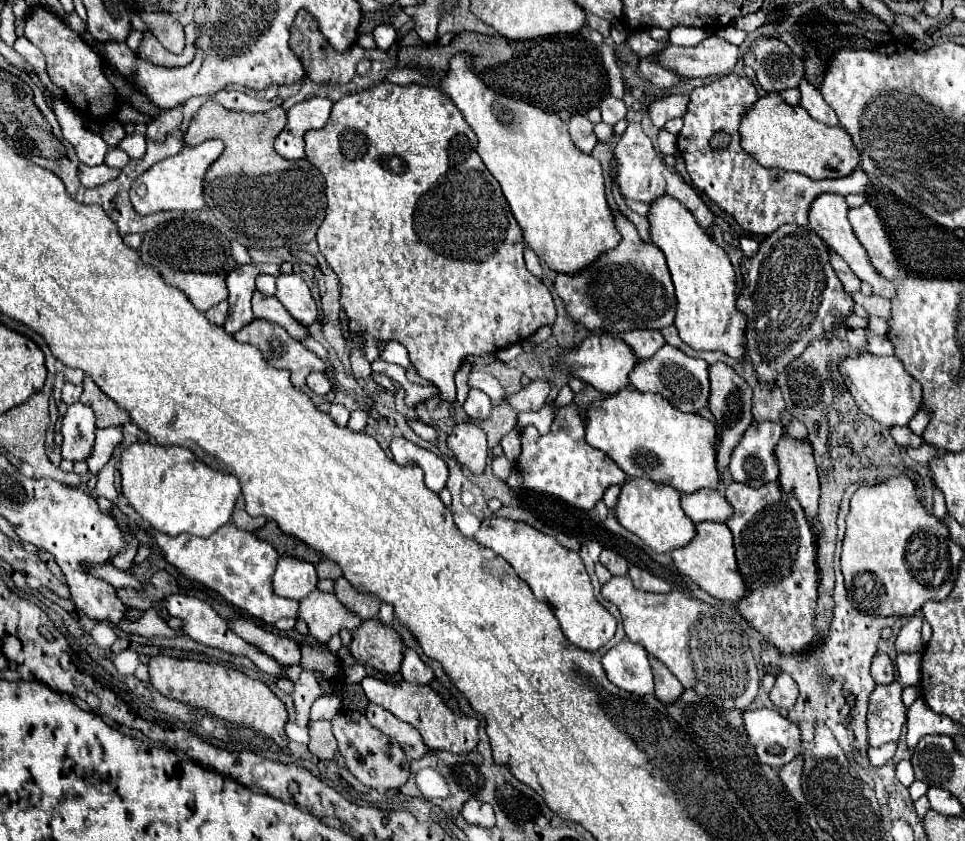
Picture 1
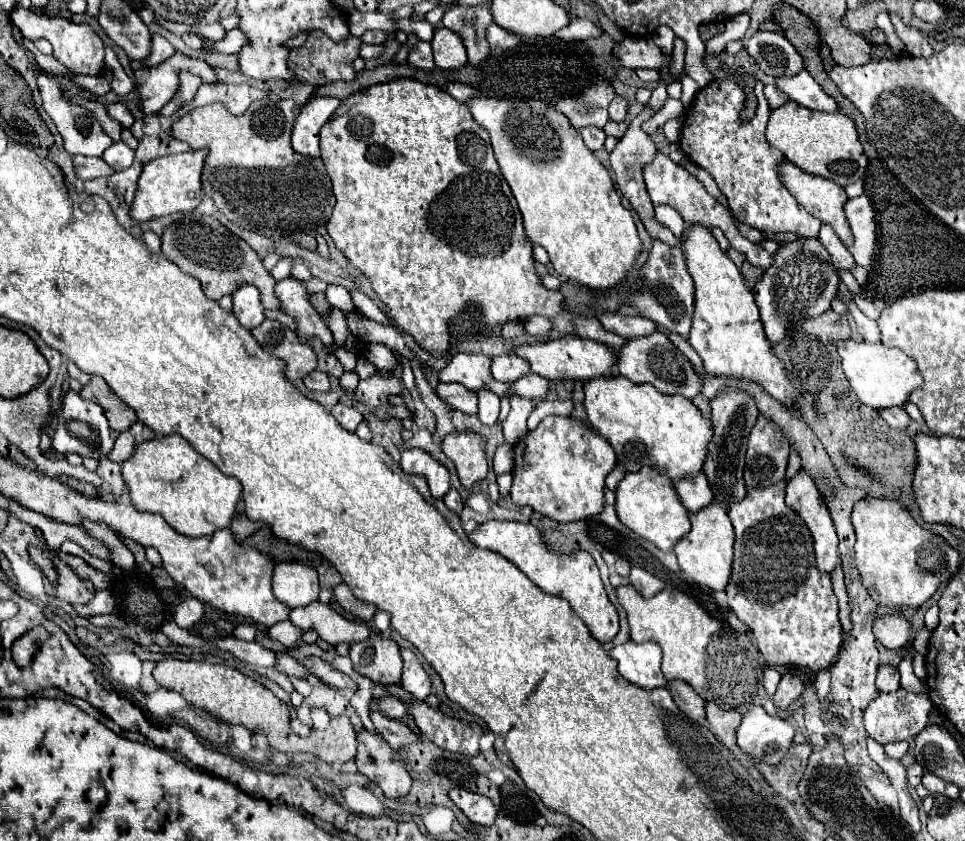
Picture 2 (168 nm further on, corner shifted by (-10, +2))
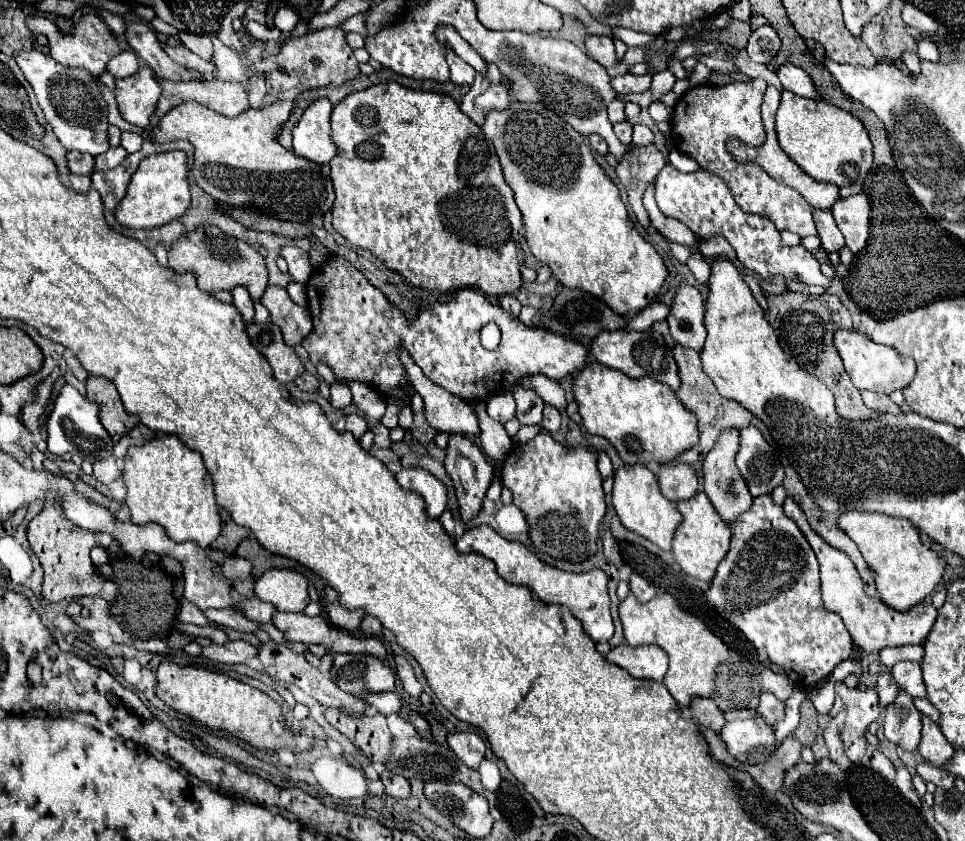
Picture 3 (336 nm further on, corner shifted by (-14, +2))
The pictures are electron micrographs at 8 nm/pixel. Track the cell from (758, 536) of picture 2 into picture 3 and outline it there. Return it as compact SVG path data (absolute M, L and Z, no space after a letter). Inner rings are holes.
M769 494L755 498L753 506L743 512L735 524L731 524L731 532L731 548L725 560L719 564L711 588L705 592L707 600L731 624L735 624L757 650L763 648L769 660L783 668L795 686L815 686L817 682L825 680L839 662L851 656L851 634L847 632L843 620L823 608L815 552L799 526L785 516L783 506L775 504Z

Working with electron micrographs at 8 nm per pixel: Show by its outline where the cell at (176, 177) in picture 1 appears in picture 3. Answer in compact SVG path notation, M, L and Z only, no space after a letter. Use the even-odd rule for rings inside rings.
M181 150L151 154L141 160L139 170L131 178L127 188L127 196L117 206L115 218L119 224L129 228L157 228L171 220L181 218L191 204L191 188L189 188L189 164L187 154Z

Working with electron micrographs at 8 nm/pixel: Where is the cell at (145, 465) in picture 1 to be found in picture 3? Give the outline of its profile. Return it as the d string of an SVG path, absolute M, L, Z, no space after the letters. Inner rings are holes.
M157 436L143 446L131 446L125 456L123 480L127 484L127 506L135 524L157 522L177 542L193 540L209 548L221 534L221 514L215 502L213 480L203 458L175 436Z

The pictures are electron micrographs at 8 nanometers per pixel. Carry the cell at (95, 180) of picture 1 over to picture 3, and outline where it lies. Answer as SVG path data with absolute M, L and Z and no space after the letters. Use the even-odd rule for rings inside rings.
M69 152L67 154L67 162L69 162L69 170L73 174L93 174L95 172L95 158L91 154L81 154L81 152Z

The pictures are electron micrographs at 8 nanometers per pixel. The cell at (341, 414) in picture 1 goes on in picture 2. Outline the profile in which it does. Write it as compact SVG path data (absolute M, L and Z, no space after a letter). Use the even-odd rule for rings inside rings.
M343 404L333 406L331 414L333 414L333 418L339 422L339 426L343 426L343 428L349 430L349 432L355 432L357 426L359 426L359 422L363 420L363 416L361 416L361 412L359 412L357 408L353 408L353 406L343 406Z

